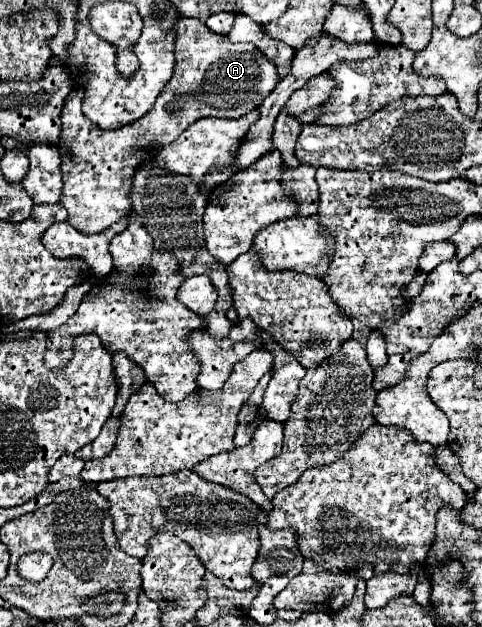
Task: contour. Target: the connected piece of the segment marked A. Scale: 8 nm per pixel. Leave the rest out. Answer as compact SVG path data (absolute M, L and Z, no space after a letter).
M180 17L176 23L176 49L174 49L176 65L174 75L156 99L152 111L142 117L140 121L134 121L132 125L126 125L124 129L116 131L104 131L98 125L90 124L90 121L82 115L80 103L82 103L82 91L74 89L66 105L62 109L62 135L60 135L60 155L62 155L62 205L68 211L68 223L82 233L100 233L102 229L108 229L118 219L132 213L132 203L128 199L130 187L132 187L132 175L136 168L142 164L153 161L164 145L172 143L190 123L202 119L202 117L224 117L224 119L236 119L240 115L250 113L252 109L258 109L264 101L264 97L276 87L278 73L276 67L250 43L230 43L228 37L220 37L218 33L212 33L202 21L196 19L184 19Z

